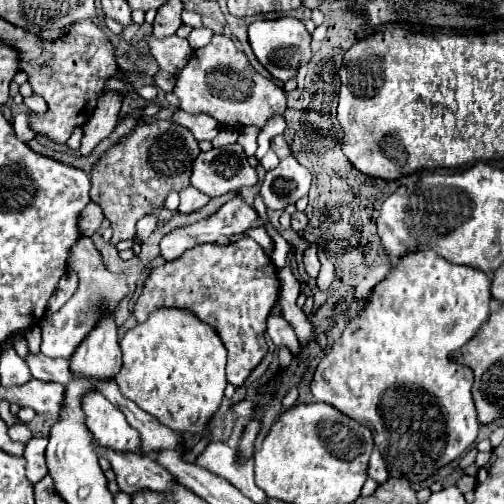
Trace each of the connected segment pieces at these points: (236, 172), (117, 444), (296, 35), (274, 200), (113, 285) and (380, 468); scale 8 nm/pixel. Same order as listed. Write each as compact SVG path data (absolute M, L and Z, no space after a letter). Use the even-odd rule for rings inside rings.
M238 143L222 149L200 153L192 163L190 181L196 189L210 197L220 197L242 187L258 183L256 171L248 165L248 157Z
M90 391L82 401L82 409L86 413L86 425L100 447L142 455L140 433L102 393Z
M280 17L274 21L254 21L248 27L248 41L256 55L256 59L270 71L272 77L280 81L288 81L296 77L298 67L308 63L312 57L310 51L310 33L306 31L304 23L294 17Z
M286 157L280 165L266 173L262 181L260 195L268 209L286 209L286 205L296 203L300 197L308 195L312 175L294 157Z
M80 237L80 243L72 249L72 259L68 259L68 267L78 275L76 293L56 311L46 313L40 321L42 329L42 345L40 351L48 357L64 357L70 359L76 347L88 337L92 327L100 321L104 313L114 313L120 301L128 295L128 283L124 273L112 273L100 263L100 251L96 249L90 237Z
M374 449L372 451L372 457L370 457L370 469L368 469L368 477L372 477L374 481L378 483L384 483L388 479L388 469L386 469L386 463L382 459L382 455Z

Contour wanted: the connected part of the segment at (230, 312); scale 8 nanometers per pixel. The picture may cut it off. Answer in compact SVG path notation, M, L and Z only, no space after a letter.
M250 237L238 243L218 245L206 243L186 251L180 259L156 267L136 301L136 323L148 319L150 313L162 307L178 307L194 313L202 323L214 327L228 349L226 377L234 387L242 387L252 369L268 353L264 329L274 303L278 301L280 281L276 267L264 249Z

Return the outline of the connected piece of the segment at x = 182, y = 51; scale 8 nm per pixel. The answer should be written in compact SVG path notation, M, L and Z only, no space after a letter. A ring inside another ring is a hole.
M146 35L144 41L152 57L158 61L160 69L170 75L178 75L184 69L184 63L188 63L192 55L188 41L180 39L178 35L172 35L168 39L156 39L154 35Z

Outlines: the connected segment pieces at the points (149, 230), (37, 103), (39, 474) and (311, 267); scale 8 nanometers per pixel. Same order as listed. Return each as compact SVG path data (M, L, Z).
M148 215L144 219L140 219L140 223L136 225L136 233L142 237L142 241L146 241L156 229L156 217L154 215Z
M30 95L30 97L24 97L24 105L30 109L30 111L36 111L36 113L44 113L46 111L46 101L38 95Z
M34 437L26 443L26 449L24 449L24 459L26 459L26 475L28 475L28 481L34 485L38 483L42 477L48 475L48 467L46 467L46 457L44 457L44 451L46 451L46 445L48 445L48 439L46 437Z
M310 245L304 253L304 265L306 265L306 273L316 279L318 277L318 271L320 271L320 261L318 261L318 255L316 255L316 245Z

